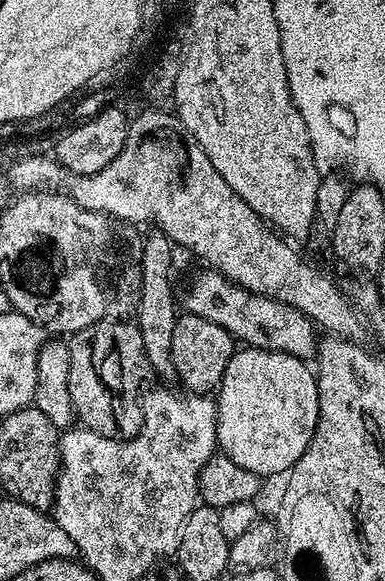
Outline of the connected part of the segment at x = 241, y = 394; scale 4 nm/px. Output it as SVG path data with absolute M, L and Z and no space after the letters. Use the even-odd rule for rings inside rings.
M239 348L232 354L217 387L215 441L221 454L237 465L260 476L286 475L309 448L319 419L319 393L314 369L304 359L280 350Z

